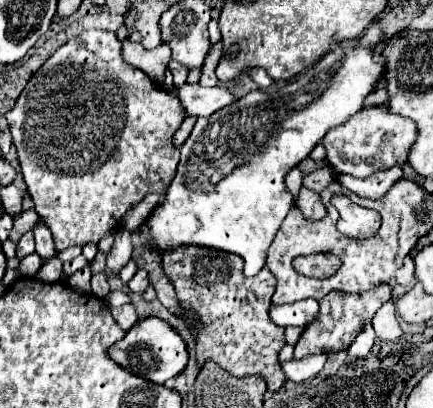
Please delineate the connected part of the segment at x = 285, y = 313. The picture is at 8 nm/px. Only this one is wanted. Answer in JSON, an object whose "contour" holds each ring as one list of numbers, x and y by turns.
{"contour":[[304,298,286,306,272,306,270,308,270,318,278,326,298,326,306,328,306,324,312,324,312,320,318,318,318,300,316,298]]}

